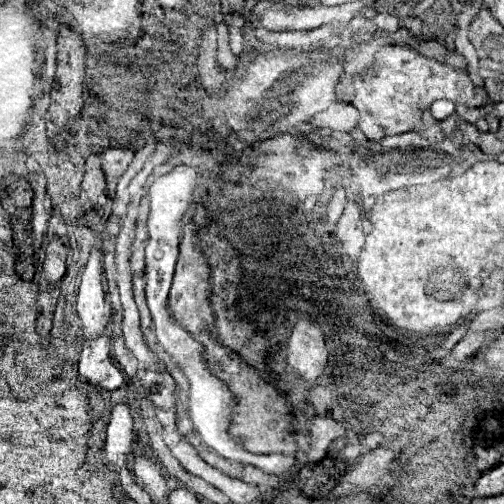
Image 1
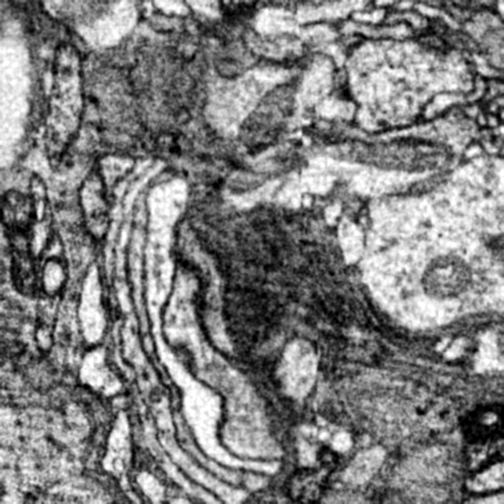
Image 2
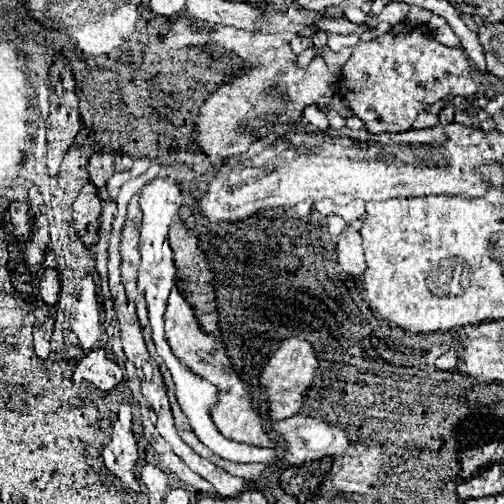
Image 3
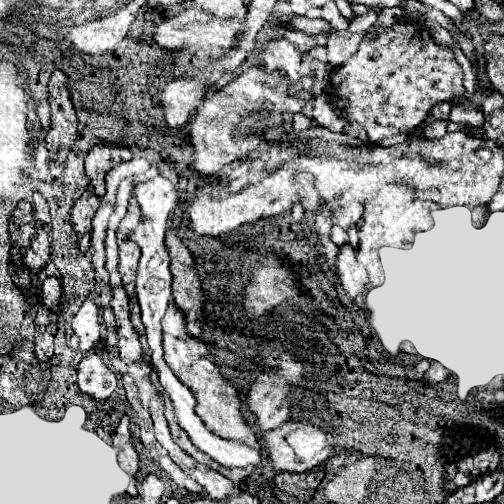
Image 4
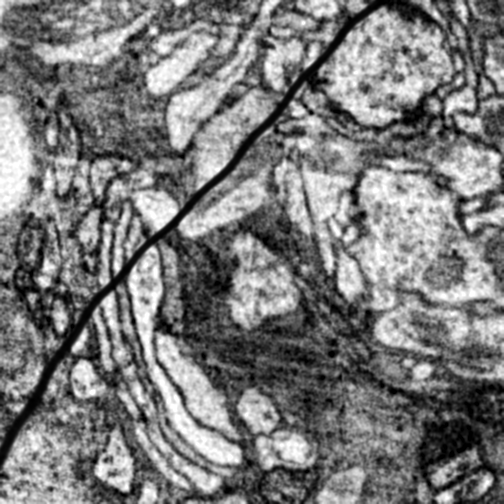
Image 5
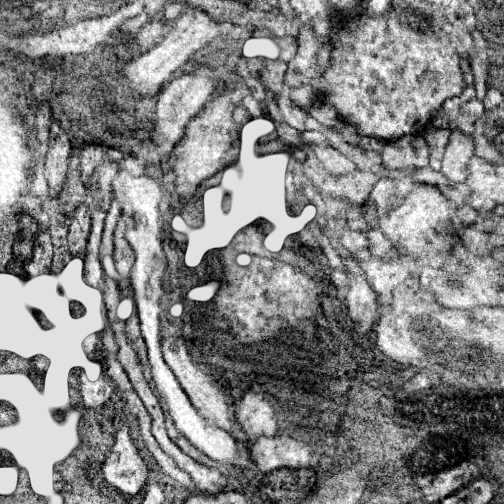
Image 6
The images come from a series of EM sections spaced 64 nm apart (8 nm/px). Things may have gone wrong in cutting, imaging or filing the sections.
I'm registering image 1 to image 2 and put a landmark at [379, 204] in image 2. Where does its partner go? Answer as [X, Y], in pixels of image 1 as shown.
[379, 210]

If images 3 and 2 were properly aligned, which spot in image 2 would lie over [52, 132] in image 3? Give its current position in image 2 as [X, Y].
[54, 133]

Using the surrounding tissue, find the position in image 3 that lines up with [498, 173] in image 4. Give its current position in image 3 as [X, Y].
[500, 168]

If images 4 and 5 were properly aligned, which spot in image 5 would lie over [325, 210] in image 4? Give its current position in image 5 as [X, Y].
[315, 198]

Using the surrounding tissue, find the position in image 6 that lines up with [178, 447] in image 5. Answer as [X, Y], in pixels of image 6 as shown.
[183, 447]

